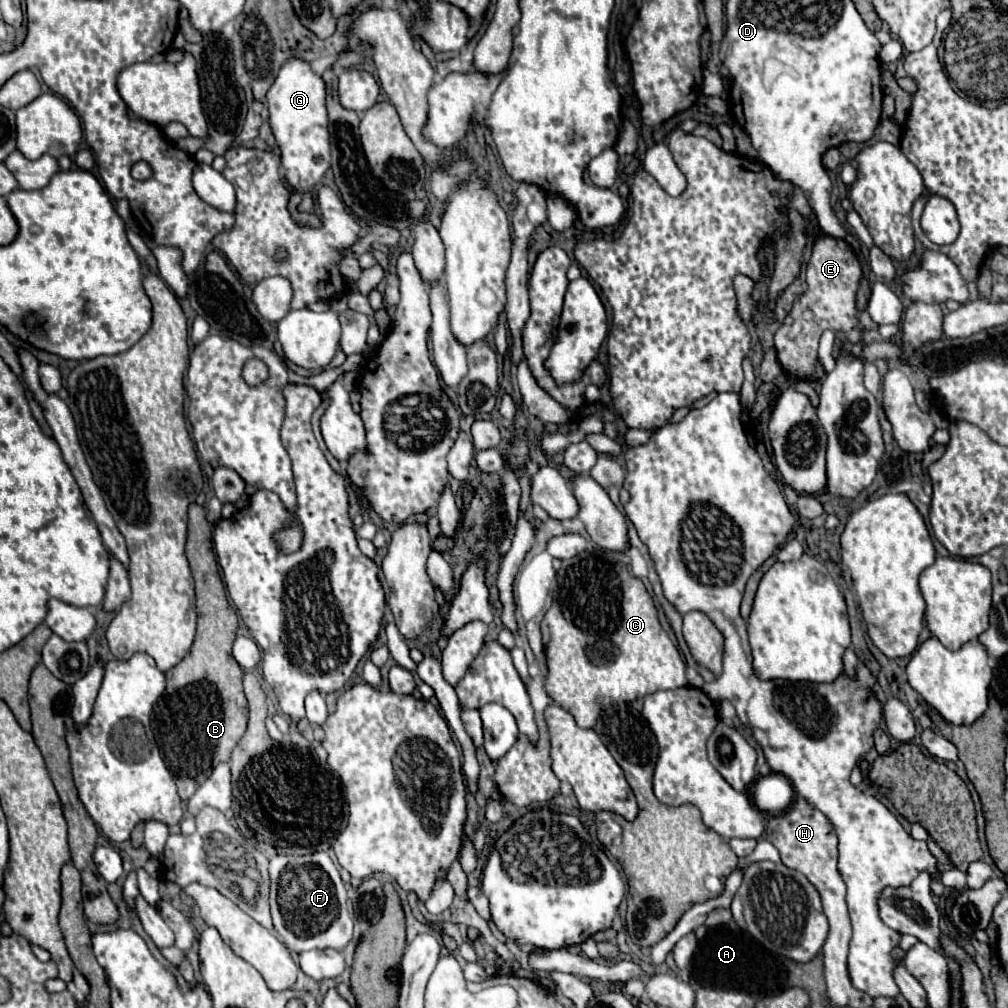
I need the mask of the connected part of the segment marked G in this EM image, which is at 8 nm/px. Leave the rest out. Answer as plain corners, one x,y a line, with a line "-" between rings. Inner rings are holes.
291,57
281,67
275,83
267,93
269,123
281,149
281,165
285,169
287,183
303,193
303,211
313,209
311,189
321,181
331,165
327,109
325,109
325,81
313,73
311,65
301,57

